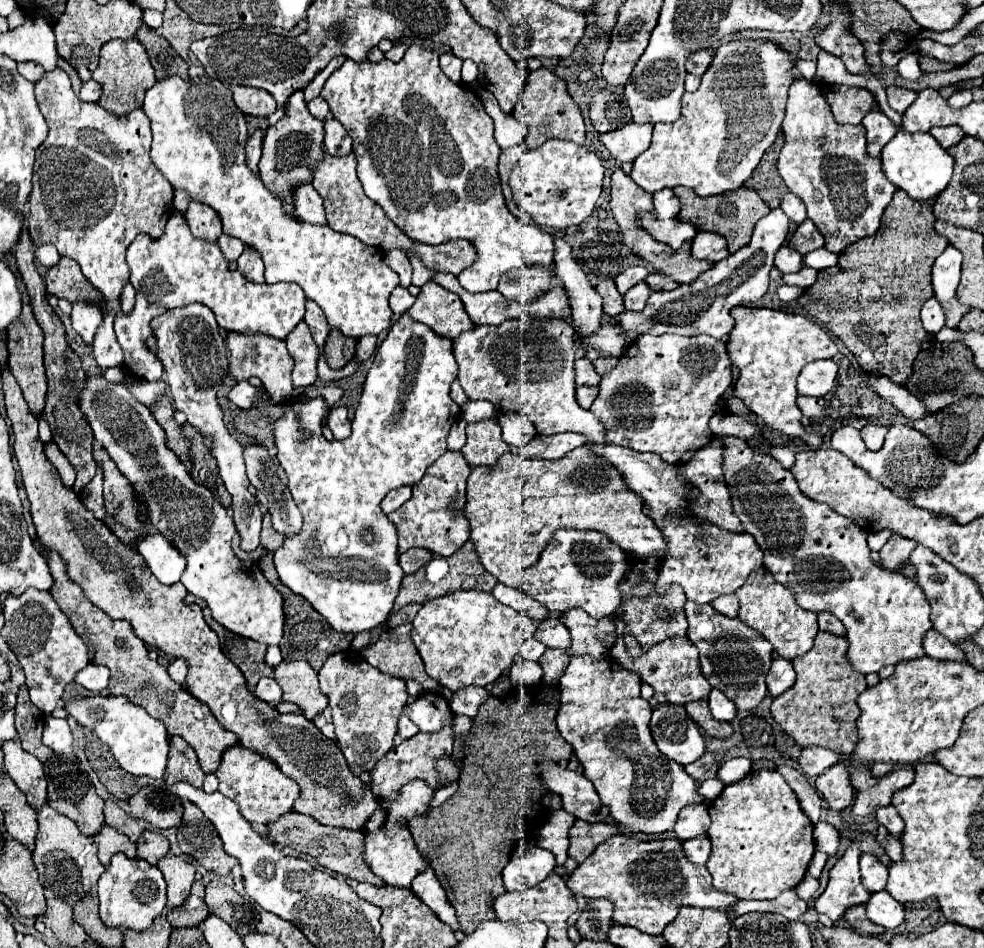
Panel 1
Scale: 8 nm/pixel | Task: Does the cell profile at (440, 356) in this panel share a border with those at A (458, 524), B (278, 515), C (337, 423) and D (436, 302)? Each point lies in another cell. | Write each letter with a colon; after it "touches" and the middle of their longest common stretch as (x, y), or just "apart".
A: touches (395, 531)
B: touches (291, 496)
C: touches (349, 434)
D: touches (428, 326)

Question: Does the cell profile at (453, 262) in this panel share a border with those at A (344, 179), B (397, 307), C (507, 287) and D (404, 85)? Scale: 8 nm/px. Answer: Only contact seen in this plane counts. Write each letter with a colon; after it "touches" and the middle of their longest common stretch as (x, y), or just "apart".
A: touches (421, 258)
B: apart
C: apart
D: touches (454, 239)

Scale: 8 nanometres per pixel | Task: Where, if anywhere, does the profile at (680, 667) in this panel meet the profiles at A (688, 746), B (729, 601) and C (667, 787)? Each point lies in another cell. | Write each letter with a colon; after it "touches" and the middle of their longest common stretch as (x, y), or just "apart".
A: touches (675, 704)
B: apart
C: touches (638, 674)

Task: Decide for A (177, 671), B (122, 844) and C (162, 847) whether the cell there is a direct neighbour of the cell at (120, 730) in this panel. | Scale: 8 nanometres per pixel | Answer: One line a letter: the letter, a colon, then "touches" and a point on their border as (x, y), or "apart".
A: apart
B: apart
C: apart

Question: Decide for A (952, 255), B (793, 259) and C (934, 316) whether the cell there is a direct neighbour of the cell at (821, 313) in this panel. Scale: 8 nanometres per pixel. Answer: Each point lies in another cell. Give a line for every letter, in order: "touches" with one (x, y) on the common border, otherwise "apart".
A: touches (932, 267)
B: apart
C: touches (920, 317)

